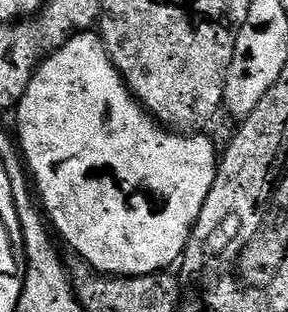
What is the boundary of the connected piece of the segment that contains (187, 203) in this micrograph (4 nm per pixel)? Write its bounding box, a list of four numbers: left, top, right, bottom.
[16,33,220,276]

